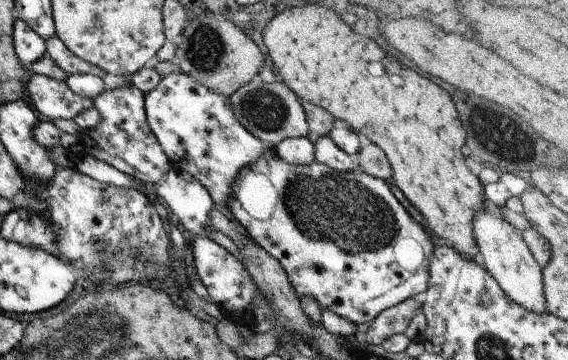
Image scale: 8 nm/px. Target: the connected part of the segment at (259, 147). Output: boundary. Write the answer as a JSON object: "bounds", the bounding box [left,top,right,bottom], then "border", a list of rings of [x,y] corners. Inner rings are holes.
{"bounds":[144,73,275,206],"border":[[[171,73],[161,77],[153,90],[144,94],[144,113],[147,126],[170,160],[171,167],[188,172],[196,178],[215,204],[226,206],[231,183],[242,166],[253,162],[261,155],[266,157],[275,153],[272,147],[249,134],[235,120],[228,97],[209,91],[185,73]]]}

